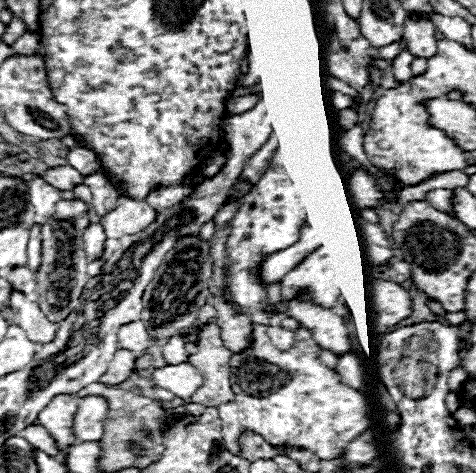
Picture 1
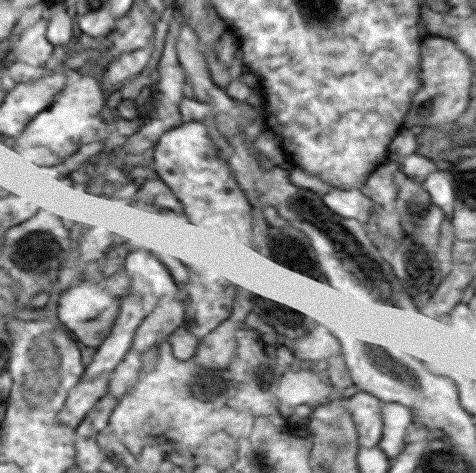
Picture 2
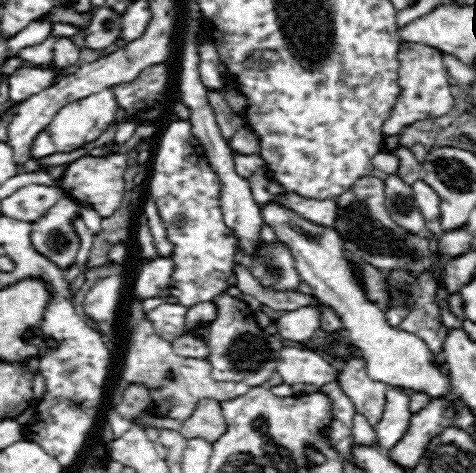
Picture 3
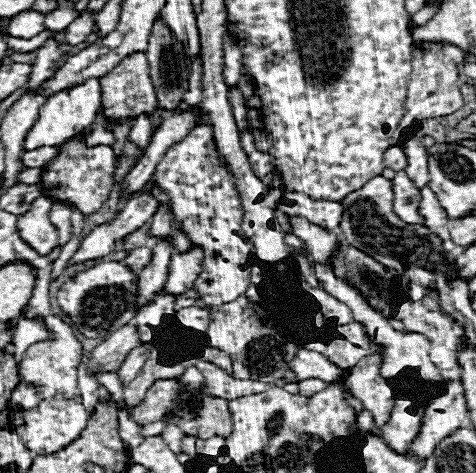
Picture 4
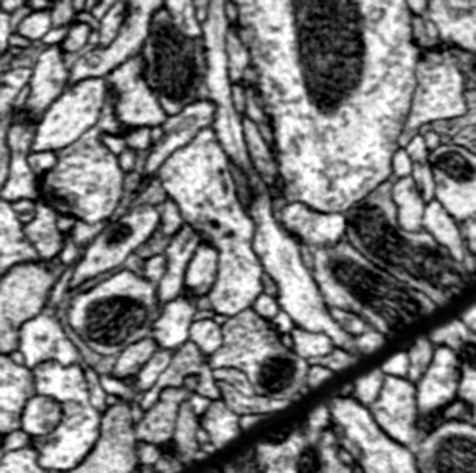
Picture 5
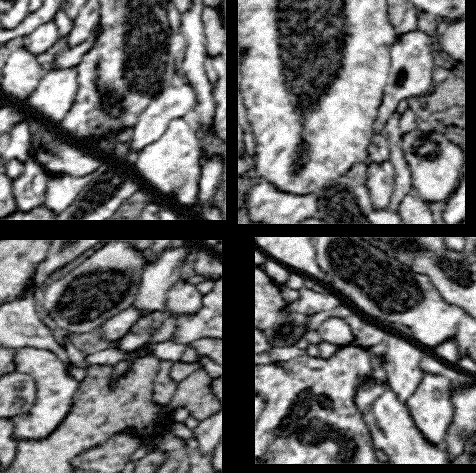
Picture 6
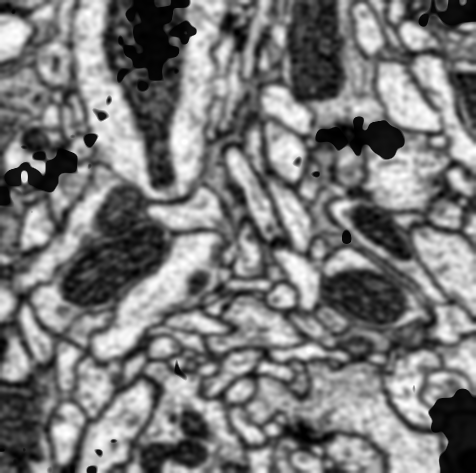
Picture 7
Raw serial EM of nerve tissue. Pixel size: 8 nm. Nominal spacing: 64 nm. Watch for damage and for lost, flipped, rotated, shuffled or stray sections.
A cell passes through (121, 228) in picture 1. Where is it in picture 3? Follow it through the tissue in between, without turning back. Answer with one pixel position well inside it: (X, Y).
(322, 211)

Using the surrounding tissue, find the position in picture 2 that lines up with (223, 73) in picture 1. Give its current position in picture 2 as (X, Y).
(265, 63)

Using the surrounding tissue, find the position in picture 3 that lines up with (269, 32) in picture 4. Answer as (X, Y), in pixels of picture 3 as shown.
(253, 28)

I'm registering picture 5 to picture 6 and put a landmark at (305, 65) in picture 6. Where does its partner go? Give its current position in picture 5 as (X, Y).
(327, 79)

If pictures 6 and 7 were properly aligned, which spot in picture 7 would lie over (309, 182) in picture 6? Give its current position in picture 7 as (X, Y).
(151, 188)

